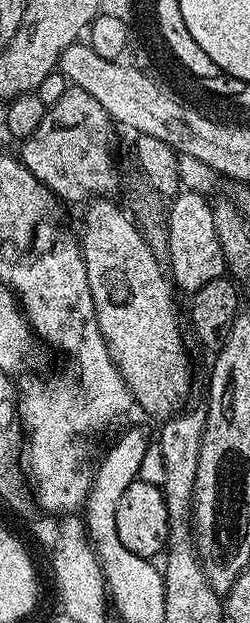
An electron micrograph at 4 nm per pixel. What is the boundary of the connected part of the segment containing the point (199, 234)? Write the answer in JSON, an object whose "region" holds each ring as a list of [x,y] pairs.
{"region":[[[185,190],[169,201],[166,213],[168,246],[165,259],[170,260],[168,274],[180,293],[193,294],[200,286],[208,286],[216,278],[227,275],[224,253],[220,248],[215,223],[212,222],[211,201],[205,195]]]}

